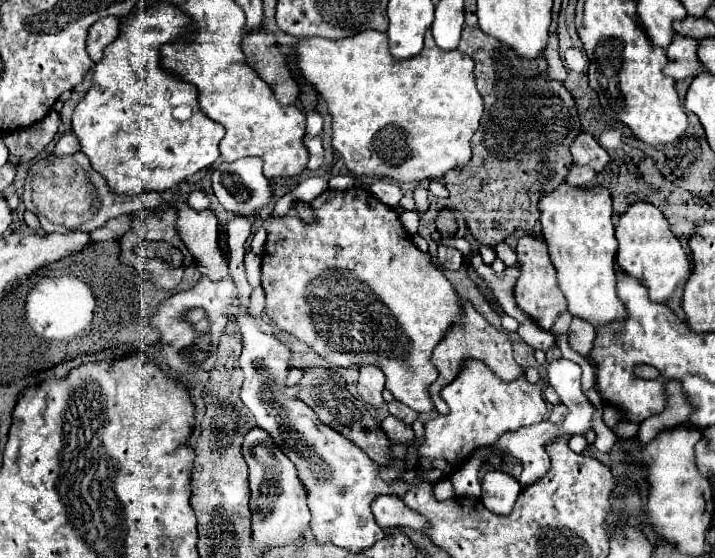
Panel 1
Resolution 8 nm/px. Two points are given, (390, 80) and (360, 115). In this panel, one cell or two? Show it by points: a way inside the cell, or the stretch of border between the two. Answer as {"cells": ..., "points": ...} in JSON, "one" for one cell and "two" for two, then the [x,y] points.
{"cells":"one","points":[[363,106]]}

